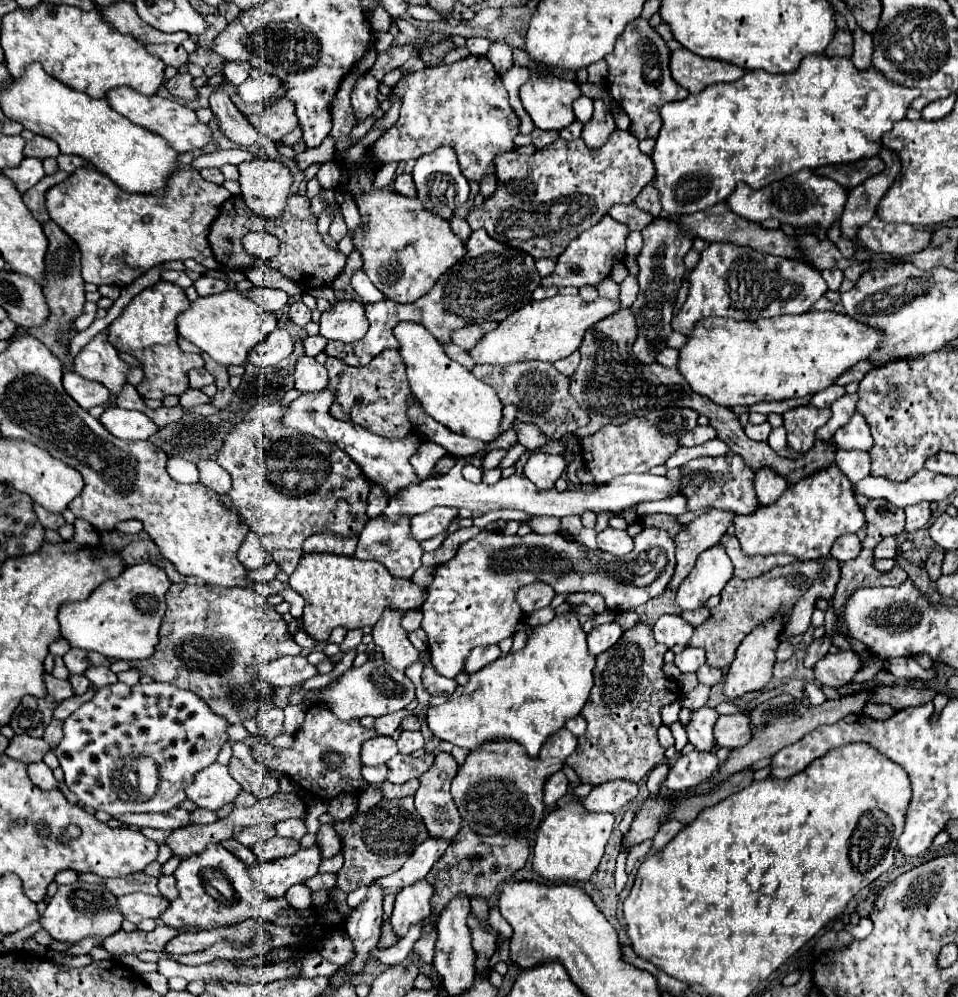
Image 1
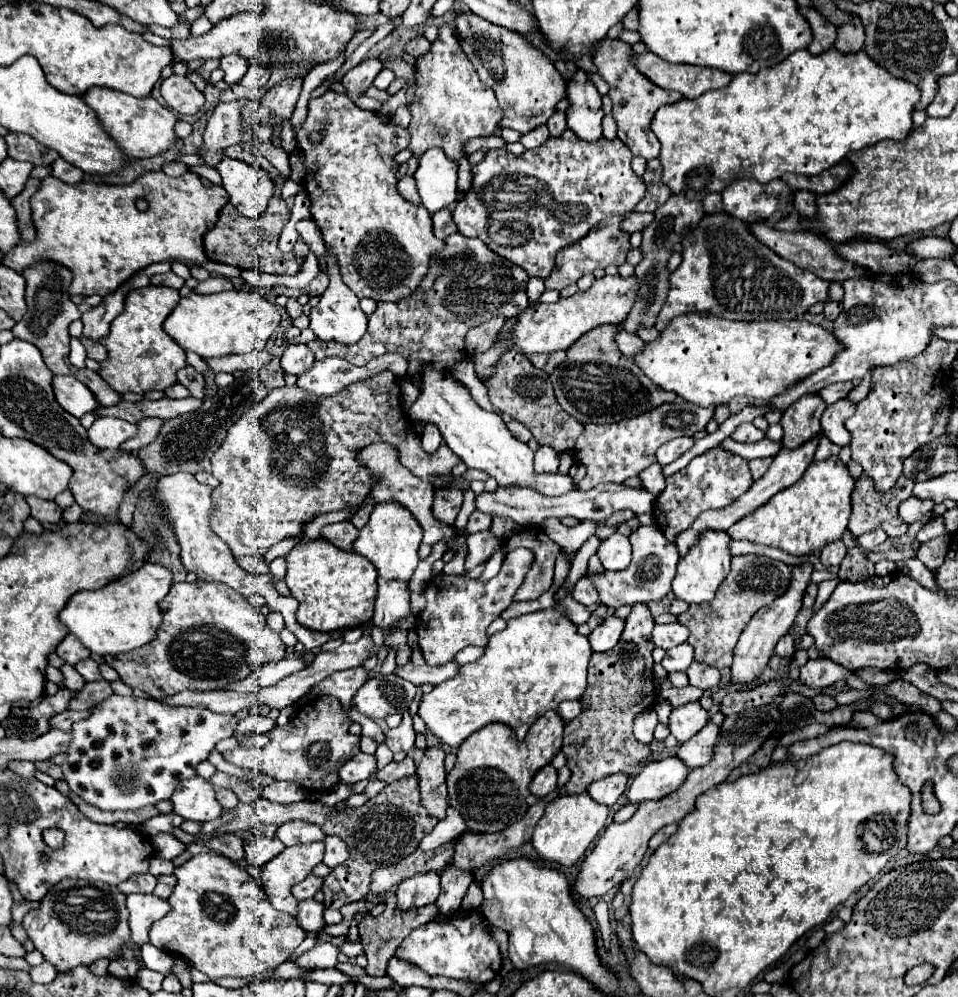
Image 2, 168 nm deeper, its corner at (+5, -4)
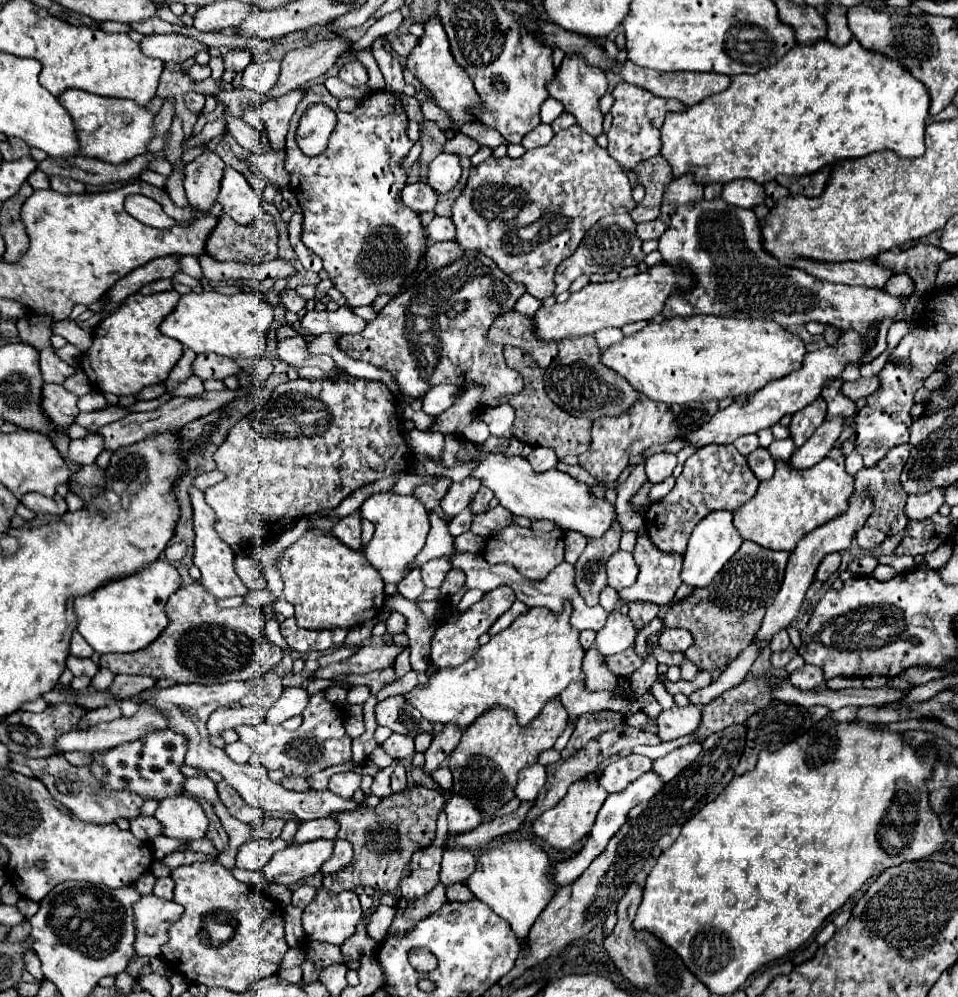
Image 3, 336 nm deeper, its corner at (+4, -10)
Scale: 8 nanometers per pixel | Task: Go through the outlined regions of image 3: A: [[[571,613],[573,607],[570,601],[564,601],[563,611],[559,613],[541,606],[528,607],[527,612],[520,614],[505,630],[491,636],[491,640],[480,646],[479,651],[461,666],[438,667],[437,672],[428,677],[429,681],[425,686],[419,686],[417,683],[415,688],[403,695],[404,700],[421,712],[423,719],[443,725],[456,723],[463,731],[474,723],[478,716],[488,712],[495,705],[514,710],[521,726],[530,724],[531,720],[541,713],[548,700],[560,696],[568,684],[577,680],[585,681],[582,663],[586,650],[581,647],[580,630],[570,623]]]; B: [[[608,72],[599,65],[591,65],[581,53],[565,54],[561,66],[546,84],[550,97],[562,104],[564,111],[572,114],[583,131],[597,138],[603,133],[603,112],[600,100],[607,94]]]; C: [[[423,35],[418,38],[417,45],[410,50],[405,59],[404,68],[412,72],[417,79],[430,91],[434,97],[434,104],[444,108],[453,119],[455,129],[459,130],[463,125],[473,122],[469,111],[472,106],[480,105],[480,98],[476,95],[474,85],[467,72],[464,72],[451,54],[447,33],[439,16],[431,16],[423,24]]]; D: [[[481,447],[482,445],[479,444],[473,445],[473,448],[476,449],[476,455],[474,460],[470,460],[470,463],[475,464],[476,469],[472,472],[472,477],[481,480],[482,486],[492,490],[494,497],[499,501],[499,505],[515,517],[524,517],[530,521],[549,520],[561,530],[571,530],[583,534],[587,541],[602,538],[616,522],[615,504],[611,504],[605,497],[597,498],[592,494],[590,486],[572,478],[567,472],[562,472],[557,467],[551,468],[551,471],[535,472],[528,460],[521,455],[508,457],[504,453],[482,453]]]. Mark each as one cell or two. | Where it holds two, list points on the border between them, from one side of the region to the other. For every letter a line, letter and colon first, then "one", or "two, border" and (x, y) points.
A: one
B: one
C: one
D: one

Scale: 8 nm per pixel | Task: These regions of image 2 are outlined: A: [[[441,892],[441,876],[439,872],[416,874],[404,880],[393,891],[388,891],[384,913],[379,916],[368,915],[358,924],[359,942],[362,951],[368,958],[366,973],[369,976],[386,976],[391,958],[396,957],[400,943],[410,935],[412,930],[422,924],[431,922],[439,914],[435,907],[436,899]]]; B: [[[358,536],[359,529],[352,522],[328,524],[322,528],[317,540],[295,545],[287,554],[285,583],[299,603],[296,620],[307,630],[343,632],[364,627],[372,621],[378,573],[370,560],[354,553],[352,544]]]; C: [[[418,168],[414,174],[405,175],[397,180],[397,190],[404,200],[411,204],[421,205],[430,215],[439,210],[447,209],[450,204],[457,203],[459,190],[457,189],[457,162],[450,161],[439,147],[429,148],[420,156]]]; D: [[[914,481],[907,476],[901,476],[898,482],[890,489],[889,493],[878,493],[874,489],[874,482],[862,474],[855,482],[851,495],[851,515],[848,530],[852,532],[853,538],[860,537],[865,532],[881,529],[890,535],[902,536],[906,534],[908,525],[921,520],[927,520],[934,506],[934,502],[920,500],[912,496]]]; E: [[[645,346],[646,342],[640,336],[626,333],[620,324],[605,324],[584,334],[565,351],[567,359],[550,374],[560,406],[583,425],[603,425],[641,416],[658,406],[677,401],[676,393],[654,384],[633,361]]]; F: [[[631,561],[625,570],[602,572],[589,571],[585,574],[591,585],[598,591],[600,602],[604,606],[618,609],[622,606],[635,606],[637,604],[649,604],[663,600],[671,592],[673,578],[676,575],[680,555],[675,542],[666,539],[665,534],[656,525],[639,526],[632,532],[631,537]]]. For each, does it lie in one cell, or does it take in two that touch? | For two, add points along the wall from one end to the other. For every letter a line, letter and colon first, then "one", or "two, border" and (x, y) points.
A: two, border (394, 890), (396, 906), (404, 911), (434, 903)
B: two, border (318, 537), (325, 539), (331, 545), (335, 545), (344, 551), (352, 551)
C: two, border (411, 175), (416, 190), (421, 204)
D: two, border (911, 496), (907, 497), (898, 507), (898, 516), (907, 525)
E: two, border (622, 329), (616, 335), (615, 341), (619, 351), (632, 359)
F: one

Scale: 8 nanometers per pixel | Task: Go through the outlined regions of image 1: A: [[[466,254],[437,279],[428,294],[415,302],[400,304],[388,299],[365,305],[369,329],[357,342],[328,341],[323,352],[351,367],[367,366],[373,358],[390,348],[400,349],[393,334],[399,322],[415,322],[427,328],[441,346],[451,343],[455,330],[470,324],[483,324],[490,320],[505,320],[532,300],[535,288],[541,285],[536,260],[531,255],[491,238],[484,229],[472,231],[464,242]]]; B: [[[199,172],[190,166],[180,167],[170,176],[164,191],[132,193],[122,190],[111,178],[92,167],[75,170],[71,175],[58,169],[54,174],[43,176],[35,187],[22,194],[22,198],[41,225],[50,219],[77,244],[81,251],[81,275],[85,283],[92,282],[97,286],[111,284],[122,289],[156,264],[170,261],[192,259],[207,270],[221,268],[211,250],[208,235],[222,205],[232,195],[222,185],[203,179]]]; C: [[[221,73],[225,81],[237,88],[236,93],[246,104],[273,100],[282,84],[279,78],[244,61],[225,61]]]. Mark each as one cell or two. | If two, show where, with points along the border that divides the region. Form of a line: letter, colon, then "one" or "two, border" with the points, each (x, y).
A: one
B: two, border (69, 175), (55, 183), (44, 194), (43, 204), (50, 218)
C: two, border (253, 66), (246, 80), (237, 88)

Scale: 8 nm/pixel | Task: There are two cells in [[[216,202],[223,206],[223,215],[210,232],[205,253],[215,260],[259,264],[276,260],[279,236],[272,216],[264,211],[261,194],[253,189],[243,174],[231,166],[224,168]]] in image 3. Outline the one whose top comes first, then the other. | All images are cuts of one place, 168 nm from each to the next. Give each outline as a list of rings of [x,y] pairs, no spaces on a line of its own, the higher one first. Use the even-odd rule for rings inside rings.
[[[231,166],[224,168],[216,202],[223,206],[224,214],[243,226],[251,224],[265,213],[261,194],[253,189],[243,174]]]
[[[264,213],[251,224],[246,226],[237,224],[228,214],[223,214],[217,225],[210,232],[205,244],[205,253],[215,260],[235,261],[249,264],[259,264],[276,260],[278,255],[279,236],[272,216]]]

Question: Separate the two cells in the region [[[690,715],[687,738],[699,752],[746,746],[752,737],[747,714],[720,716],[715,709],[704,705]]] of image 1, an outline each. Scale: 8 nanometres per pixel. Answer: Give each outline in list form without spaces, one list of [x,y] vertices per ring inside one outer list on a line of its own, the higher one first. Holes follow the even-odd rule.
[[[702,706],[691,712],[691,718],[686,726],[688,742],[699,752],[715,749],[713,729],[719,714],[709,706]]]
[[[747,714],[723,715],[717,719],[713,729],[715,749],[735,749],[746,746],[751,739]]]

